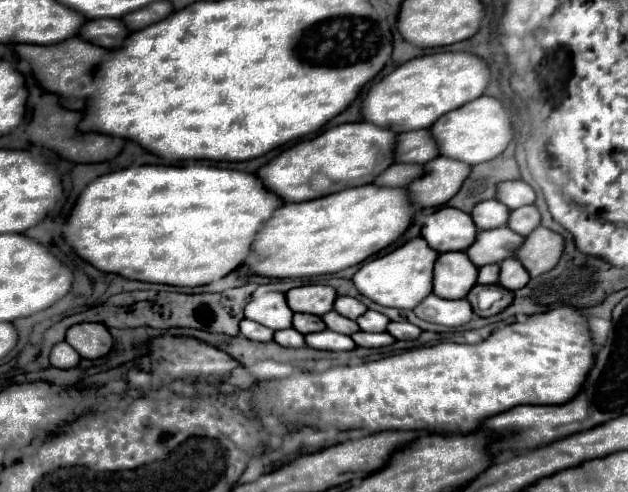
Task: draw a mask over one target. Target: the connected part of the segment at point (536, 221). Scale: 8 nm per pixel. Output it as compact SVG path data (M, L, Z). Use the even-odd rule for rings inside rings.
M524 205L524 207L518 207L518 209L514 209L512 213L510 213L510 217L508 217L508 227L514 231L514 233L518 233L518 235L522 235L522 237L526 237L532 229L536 229L540 225L540 213L538 213L538 209L534 207L534 205Z

